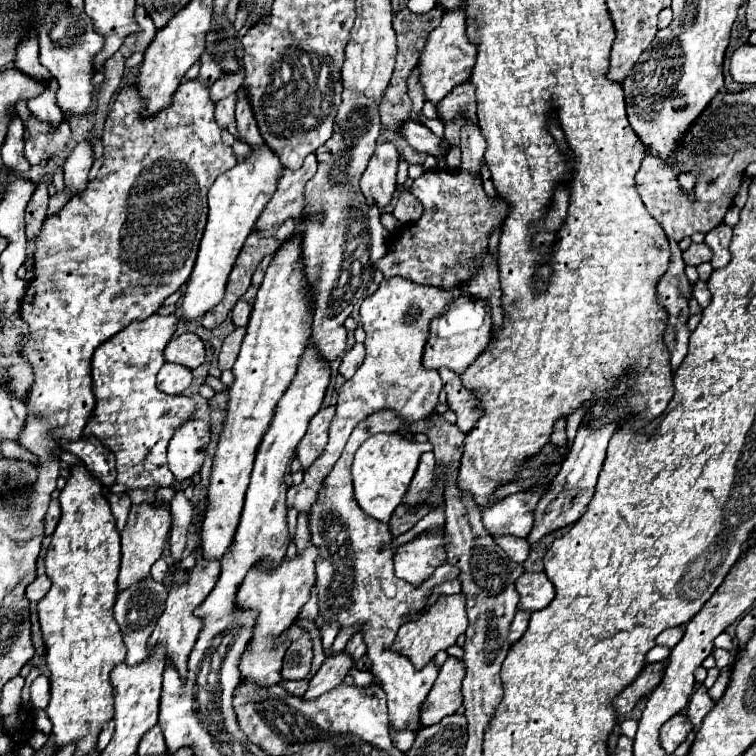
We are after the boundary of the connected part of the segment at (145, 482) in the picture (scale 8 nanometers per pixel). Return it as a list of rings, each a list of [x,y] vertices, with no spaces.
[[[149,316],[145,320],[131,322],[125,330],[117,332],[113,338],[103,342],[95,354],[91,364],[91,378],[93,378],[93,394],[95,394],[95,410],[85,424],[83,438],[97,438],[103,446],[107,446],[115,458],[117,458],[117,484],[123,484],[127,490],[147,490],[151,486],[175,486],[175,478],[171,470],[167,468],[167,444],[169,438],[189,420],[195,418],[195,402],[191,396],[183,394],[165,394],[157,390],[155,376],[159,368],[165,364],[163,348],[171,340],[171,334],[175,332],[177,316]]]

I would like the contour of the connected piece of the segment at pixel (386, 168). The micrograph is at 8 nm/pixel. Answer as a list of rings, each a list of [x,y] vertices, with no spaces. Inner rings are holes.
[[[391,142],[377,144],[369,166],[361,176],[361,190],[369,204],[379,204],[383,208],[391,202],[397,184],[397,160],[399,154]]]

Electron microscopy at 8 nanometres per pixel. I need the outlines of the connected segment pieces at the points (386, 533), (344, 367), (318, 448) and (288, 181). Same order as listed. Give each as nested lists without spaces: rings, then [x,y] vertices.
[[[383,410],[365,418],[353,430],[341,458],[325,478],[325,490],[317,496],[317,502],[313,504],[311,538],[313,544],[319,546],[319,558],[317,558],[319,616],[325,618],[325,622],[329,624],[339,624],[339,628],[359,626],[363,642],[367,644],[371,674],[375,676],[375,680],[379,680],[381,688],[387,694],[391,728],[397,732],[409,730],[417,734],[421,730],[419,710],[437,678],[439,666],[435,664],[435,660],[431,660],[421,670],[415,670],[409,658],[391,650],[391,644],[397,636],[399,626],[405,624],[411,614],[425,608],[431,590],[447,580],[455,580],[459,576],[459,570],[457,566],[443,562],[441,566],[435,568],[431,578],[421,582],[419,586],[413,586],[397,578],[394,572],[395,548],[391,546],[393,534],[387,524],[373,522],[373,518],[367,518],[361,512],[361,508],[353,498],[353,486],[351,486],[351,462],[357,448],[373,434],[393,432],[393,430],[397,432],[401,424],[403,422],[395,414]]]
[[[359,342],[343,356],[343,360],[341,360],[341,364],[339,364],[339,372],[341,372],[341,376],[343,376],[345,380],[351,378],[351,376],[357,372],[357,368],[359,368],[361,362],[363,362],[363,356],[365,356],[365,346],[359,344]]]
[[[327,406],[327,408],[321,408],[313,420],[309,422],[309,428],[307,428],[307,434],[303,436],[301,444],[297,446],[297,458],[301,462],[301,466],[307,470],[315,460],[317,456],[323,452],[325,444],[327,444],[327,432],[329,432],[329,424],[335,416],[335,410],[337,406]]]
[[[307,154],[299,170],[283,170],[277,180],[277,190],[269,204],[265,206],[261,218],[257,220],[255,230],[261,230],[263,236],[271,236],[287,218],[297,218],[303,210],[303,190],[305,182],[317,172],[315,154]]]

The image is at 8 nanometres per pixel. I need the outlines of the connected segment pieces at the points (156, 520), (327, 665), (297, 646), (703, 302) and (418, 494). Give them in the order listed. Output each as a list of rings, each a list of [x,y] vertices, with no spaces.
[[[139,504],[139,506],[131,508],[129,518],[127,518],[127,526],[121,532],[123,556],[121,556],[121,570],[119,570],[119,580],[117,580],[119,592],[149,576],[151,566],[155,564],[155,560],[163,552],[163,544],[165,544],[169,528],[171,528],[169,508],[155,508],[153,504]]]
[[[339,652],[339,654],[333,654],[329,656],[323,666],[319,668],[319,672],[311,678],[309,682],[309,688],[307,692],[303,694],[305,700],[311,700],[311,698],[319,698],[321,694],[325,694],[327,690],[333,690],[335,686],[339,686],[343,682],[343,678],[347,676],[349,668],[353,666],[351,662],[351,656],[345,654],[345,652]]]
[[[303,630],[303,634],[297,640],[293,640],[285,652],[281,678],[283,680],[303,680],[309,674],[311,658],[313,658],[313,642],[311,642],[309,632]]]
[[[701,280],[695,282],[695,286],[693,286],[693,296],[695,296],[695,300],[699,302],[701,308],[705,308],[705,306],[709,304],[709,300],[711,300],[711,294],[709,294],[709,290],[707,290],[707,284],[701,282]]]
[[[427,452],[427,454],[421,454],[419,458],[419,466],[417,466],[417,472],[411,480],[411,486],[403,498],[405,504],[409,506],[415,506],[417,502],[425,500],[427,494],[431,494],[433,486],[435,486],[435,458],[433,458],[433,452]]]

